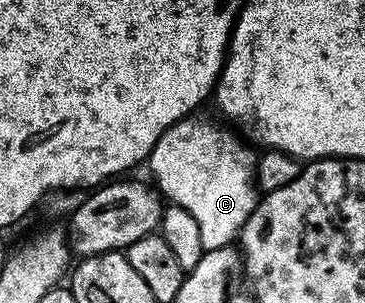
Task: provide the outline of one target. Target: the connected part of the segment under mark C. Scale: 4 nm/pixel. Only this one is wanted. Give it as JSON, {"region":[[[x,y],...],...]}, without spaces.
{"region":[[[199,116],[174,122],[161,135],[151,149],[149,165],[158,193],[197,220],[204,250],[216,250],[238,239],[239,230],[253,212],[257,201],[256,159],[253,154],[251,158],[252,147],[234,129],[218,126],[211,118],[195,117]]]}

